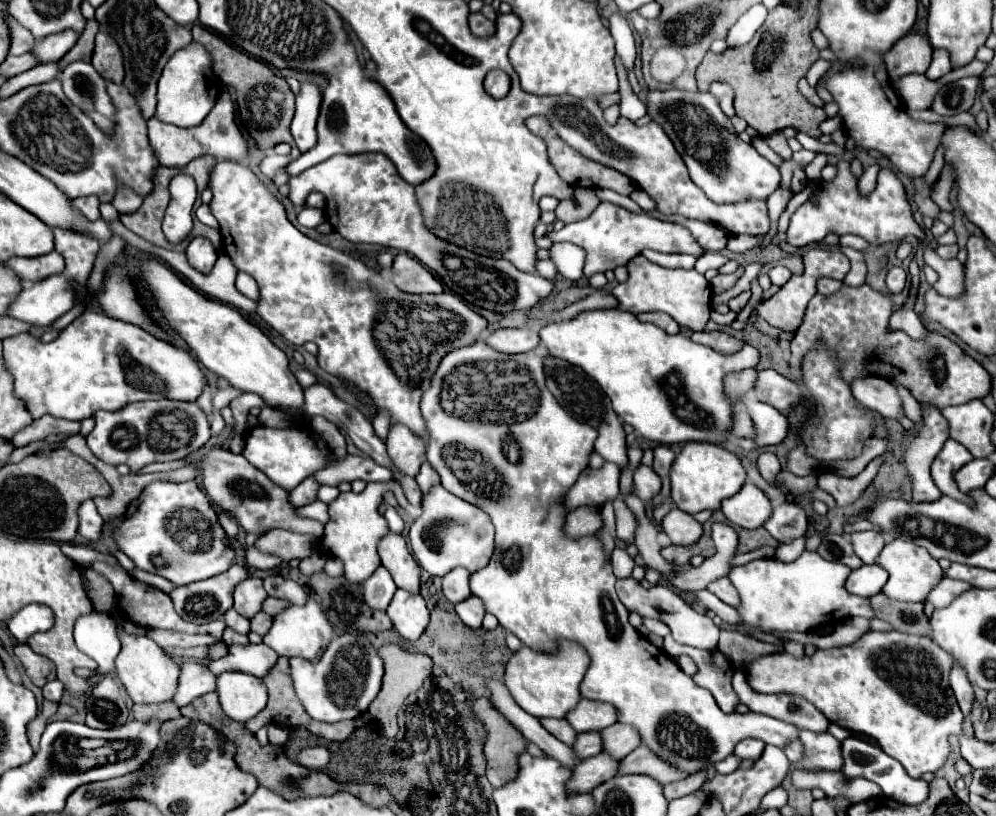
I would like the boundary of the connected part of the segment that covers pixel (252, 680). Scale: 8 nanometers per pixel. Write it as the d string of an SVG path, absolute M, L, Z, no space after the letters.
M228 671L216 679L218 701L226 717L246 723L266 707L266 687L254 675Z

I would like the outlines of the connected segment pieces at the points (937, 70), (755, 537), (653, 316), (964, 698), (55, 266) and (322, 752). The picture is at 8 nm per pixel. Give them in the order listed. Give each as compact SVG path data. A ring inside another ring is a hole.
M934 49L934 55L932 55L932 63L926 71L926 77L936 81L940 77L944 77L946 73L952 71L952 61L950 61L950 53L946 53L944 49Z
M736 527L738 531L738 537L740 537L740 551L752 551L756 547L762 547L762 545L772 545L772 547L778 547L780 543L764 529L764 527L758 527L758 529L742 529L742 527Z
M640 313L640 315L638 315L638 321L642 321L642 323L652 323L652 325L656 325L656 327L664 329L664 331L670 333L670 335L680 333L678 323L676 323L670 315L666 315L666 313Z
M954 665L950 671L950 687L958 699L958 705L964 713L964 735L966 737L974 737L974 729L972 729L972 721L970 721L970 709L974 703L974 691L970 681L966 679L966 671L962 671L962 667Z
M52 251L48 255L42 257L12 257L8 261L2 263L4 267L10 267L18 279L28 281L28 283L36 283L38 279L46 279L50 275L62 273L64 271L64 259Z
M304 749L298 753L298 763L308 769L322 769L330 761L328 749Z

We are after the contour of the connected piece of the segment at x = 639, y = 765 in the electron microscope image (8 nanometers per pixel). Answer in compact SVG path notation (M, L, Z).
M640 745L636 747L630 755L626 755L622 759L622 767L620 767L622 775L650 775L652 779L656 779L658 783L670 783L670 781L678 781L684 779L686 773L680 773L678 769L670 767L668 763L664 763L662 759L658 759L648 747Z

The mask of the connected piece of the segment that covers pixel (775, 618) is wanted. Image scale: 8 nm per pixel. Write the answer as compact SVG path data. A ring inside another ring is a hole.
M804 551L796 561L786 563L780 561L776 557L772 559L756 559L750 561L742 567L734 567L730 571L730 581L736 587L738 595L740 595L740 605L738 615L740 615L740 623L746 627L756 627L762 629L764 633L772 633L772 631L812 631L812 629L822 629L822 627L836 627L838 623L842 623L848 617L866 617L872 619L872 609L868 607L868 599L866 597L858 597L858 595L850 595L844 589L844 581L850 575L850 569L844 567L842 563L834 563L834 561L826 561L822 559L818 553L814 551Z

